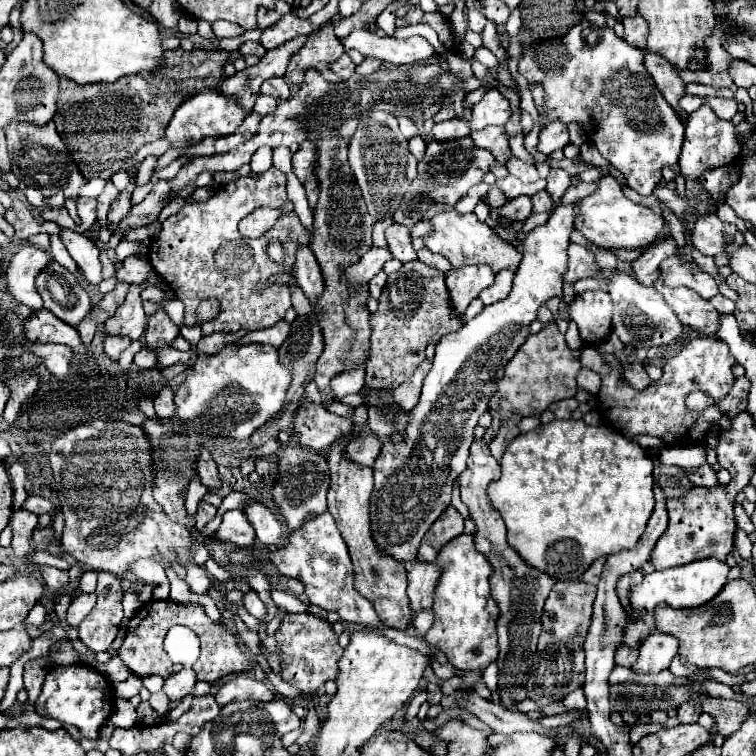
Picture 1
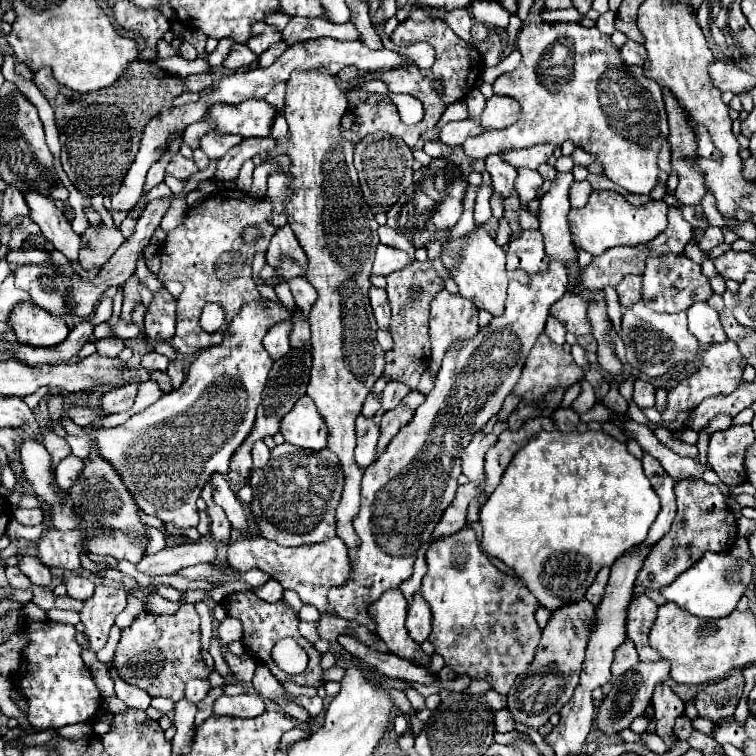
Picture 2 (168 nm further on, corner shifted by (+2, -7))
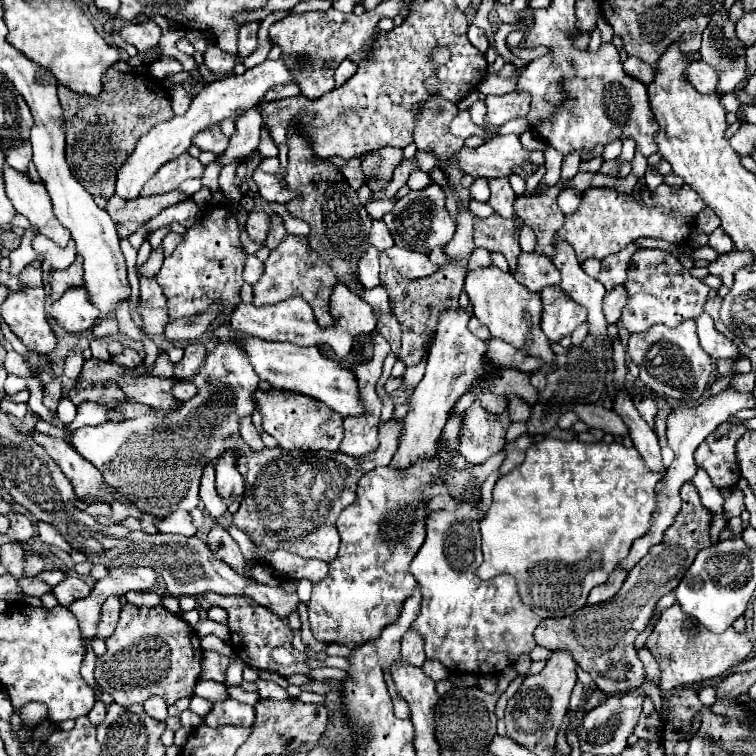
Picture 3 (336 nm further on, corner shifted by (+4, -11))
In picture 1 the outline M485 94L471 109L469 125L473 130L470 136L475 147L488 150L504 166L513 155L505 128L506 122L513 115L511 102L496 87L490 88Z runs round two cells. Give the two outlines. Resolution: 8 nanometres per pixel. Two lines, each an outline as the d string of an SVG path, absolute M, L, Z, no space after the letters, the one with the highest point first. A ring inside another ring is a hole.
M496 87L485 93L481 101L473 105L469 125L471 129L480 131L491 126L505 126L513 115L511 102Z
M491 126L480 131L472 130L470 136L476 144L475 147L488 150L503 166L507 163L508 158L513 155L509 147L509 136L505 126Z

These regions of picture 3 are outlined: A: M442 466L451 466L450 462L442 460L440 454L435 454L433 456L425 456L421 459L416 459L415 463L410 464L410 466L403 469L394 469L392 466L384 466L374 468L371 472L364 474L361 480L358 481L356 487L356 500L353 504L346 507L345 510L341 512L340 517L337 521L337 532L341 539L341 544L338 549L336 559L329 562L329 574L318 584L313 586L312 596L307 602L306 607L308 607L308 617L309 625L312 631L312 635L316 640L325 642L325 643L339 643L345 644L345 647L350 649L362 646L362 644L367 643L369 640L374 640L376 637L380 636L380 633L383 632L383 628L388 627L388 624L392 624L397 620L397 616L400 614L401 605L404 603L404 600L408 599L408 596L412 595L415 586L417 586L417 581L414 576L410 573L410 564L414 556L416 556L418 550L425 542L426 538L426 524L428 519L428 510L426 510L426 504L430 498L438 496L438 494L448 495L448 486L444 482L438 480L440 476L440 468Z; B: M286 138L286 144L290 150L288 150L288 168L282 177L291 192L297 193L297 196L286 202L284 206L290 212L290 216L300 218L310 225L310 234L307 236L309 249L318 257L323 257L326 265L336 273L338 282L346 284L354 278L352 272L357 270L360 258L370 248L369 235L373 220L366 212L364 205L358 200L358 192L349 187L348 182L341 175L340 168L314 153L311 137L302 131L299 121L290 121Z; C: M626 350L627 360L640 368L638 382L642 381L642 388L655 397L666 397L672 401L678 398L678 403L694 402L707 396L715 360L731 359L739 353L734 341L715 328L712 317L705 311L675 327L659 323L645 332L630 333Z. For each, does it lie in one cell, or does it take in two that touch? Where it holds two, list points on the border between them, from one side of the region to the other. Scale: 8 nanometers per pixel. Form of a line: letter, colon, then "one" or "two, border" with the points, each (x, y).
A: one
B: one
C: two, border (694, 319), (699, 345), (714, 361)

